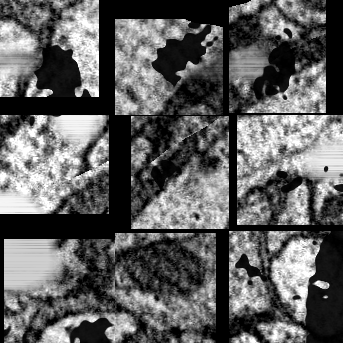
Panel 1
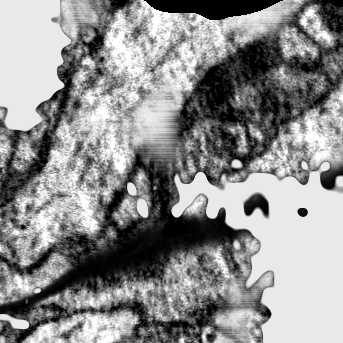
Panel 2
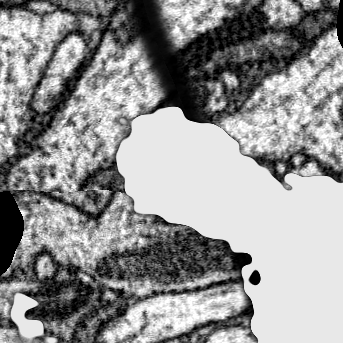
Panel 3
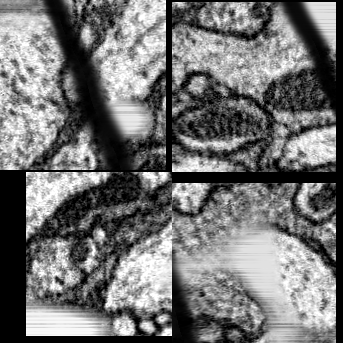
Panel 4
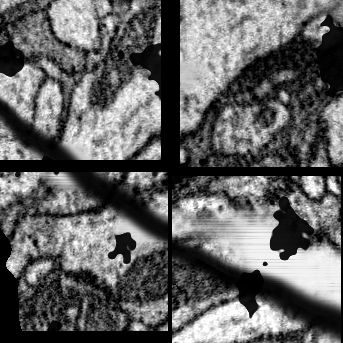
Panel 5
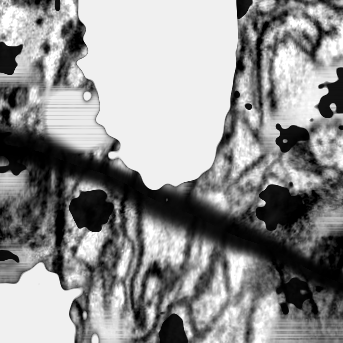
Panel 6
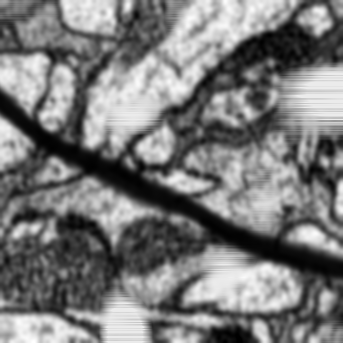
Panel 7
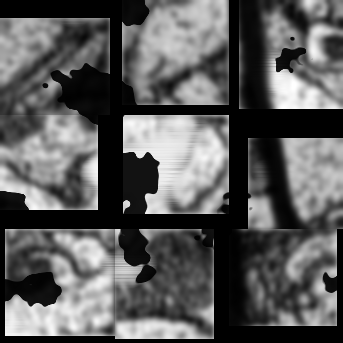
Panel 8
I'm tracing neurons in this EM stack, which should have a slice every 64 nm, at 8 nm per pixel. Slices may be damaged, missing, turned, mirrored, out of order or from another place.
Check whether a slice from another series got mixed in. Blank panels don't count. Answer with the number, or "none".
6

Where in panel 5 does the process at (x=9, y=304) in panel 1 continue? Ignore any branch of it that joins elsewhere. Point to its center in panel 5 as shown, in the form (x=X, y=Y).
(x=36, y=271)

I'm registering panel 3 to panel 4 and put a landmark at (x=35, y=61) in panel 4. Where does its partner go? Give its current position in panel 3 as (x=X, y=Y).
(x=19, y=62)

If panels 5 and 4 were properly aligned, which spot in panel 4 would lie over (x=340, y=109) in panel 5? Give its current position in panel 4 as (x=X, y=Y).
(x=155, y=248)

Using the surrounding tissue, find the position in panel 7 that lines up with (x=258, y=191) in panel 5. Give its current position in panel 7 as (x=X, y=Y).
(x=255, y=173)

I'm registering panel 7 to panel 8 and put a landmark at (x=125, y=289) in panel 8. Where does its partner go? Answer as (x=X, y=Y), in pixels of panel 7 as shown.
(x=28, y=277)

